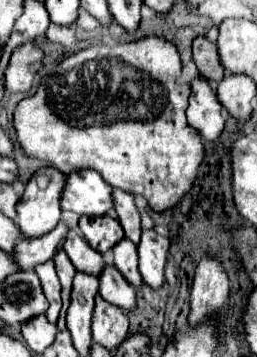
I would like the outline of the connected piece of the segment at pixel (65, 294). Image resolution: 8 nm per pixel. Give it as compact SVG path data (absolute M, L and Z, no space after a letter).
M58 251L58 255L52 261L56 265L56 273L58 273L60 283L62 283L62 311L60 311L60 317L58 317L58 329L64 331L66 329L64 317L66 317L66 309L70 305L70 287L72 287L72 279L74 279L76 271L74 271L74 265L70 263L70 259L66 259L64 251Z

